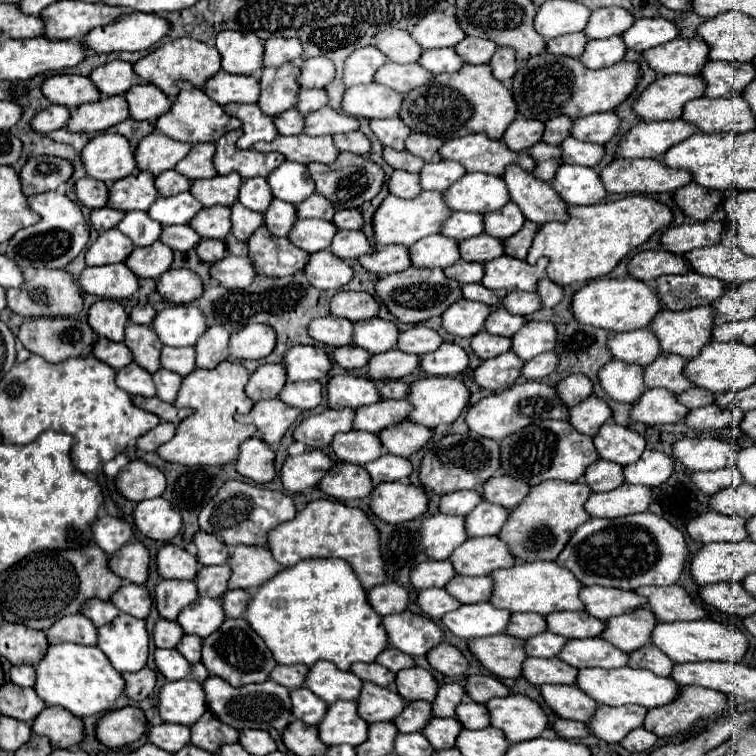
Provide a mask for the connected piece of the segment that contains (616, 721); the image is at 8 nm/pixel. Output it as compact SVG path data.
M627 704L627 706L599 706L589 722L591 732L605 742L621 742L631 730L643 726L647 708Z

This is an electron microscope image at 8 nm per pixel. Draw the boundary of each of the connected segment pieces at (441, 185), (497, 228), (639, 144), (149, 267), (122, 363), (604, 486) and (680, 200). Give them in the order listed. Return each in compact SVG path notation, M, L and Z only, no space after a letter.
M441 160L437 164L425 164L421 170L421 186L423 190L447 190L455 184L467 170L453 160Z
M509 202L501 210L485 214L485 232L495 238L509 238L521 230L525 222L523 212L519 212L519 206Z
M685 120L673 122L641 122L633 126L621 140L619 158L661 158L671 146L683 142L697 128Z
M155 242L145 248L135 248L131 256L125 260L127 268L135 272L139 278L153 278L157 280L163 272L171 268L173 250L163 242Z
M107 338L97 340L97 344L93 348L93 356L107 362L115 370L121 370L133 362L133 354L123 342L113 342Z
M597 460L595 464L591 464L585 470L583 480L589 484L589 488L593 492L613 490L625 482L623 480L623 466L609 462L609 460Z
M691 182L685 188L679 188L675 192L675 202L687 216L693 216L703 222L711 218L719 210L719 206L725 202L725 192L707 190Z

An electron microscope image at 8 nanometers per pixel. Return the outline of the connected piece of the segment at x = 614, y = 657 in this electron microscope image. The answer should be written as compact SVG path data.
M583 638L569 640L569 644L561 650L559 658L575 668L621 668L627 666L629 654L621 652L603 638Z

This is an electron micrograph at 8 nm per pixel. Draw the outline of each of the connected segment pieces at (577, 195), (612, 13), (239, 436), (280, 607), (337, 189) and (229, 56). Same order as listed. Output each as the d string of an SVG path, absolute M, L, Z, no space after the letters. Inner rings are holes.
M565 164L557 170L551 186L561 194L567 204L597 204L603 202L607 190L593 168Z
M597 8L589 18L585 34L591 38L611 38L623 34L633 22L631 12L623 8Z
M225 360L213 370L193 370L183 378L175 406L189 406L195 412L187 416L171 442L159 446L157 454L167 462L177 462L185 466L219 466L237 460L239 446L255 434L255 426L237 424L235 414L247 414L253 408L253 400L245 394L245 384L249 382L249 372L243 364Z
M339 558L301 560L291 568L283 568L277 576L267 580L251 598L247 622L265 640L279 664L305 664L311 666L319 660L331 660L341 670L349 670L355 662L375 662L375 658L389 646L387 632L381 624L381 616L371 608L365 588L359 584L351 564Z
M349 152L339 154L339 158L329 166L313 162L307 168L315 180L317 192L323 194L327 200L331 200L335 204L335 208L359 208L363 202L373 200L385 182L385 172L379 164L367 160L365 156L357 156L357 154L349 154Z
M233 30L219 32L217 50L221 54L223 70L241 70L239 74L253 74L263 68L263 40L255 34L241 34Z

